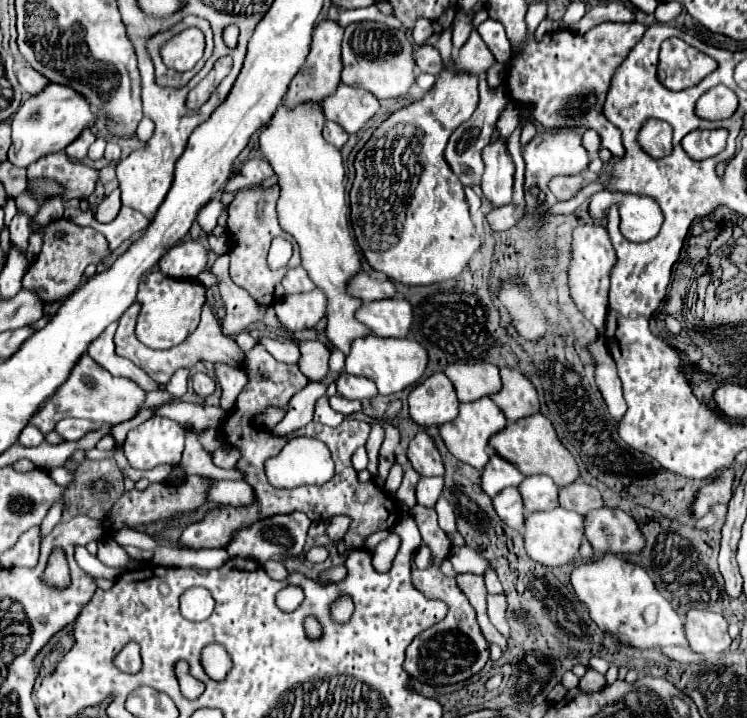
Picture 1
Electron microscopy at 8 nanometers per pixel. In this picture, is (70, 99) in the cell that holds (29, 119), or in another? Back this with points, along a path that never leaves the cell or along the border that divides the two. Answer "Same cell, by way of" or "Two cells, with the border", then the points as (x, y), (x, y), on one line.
Same cell, by way of (52, 119)

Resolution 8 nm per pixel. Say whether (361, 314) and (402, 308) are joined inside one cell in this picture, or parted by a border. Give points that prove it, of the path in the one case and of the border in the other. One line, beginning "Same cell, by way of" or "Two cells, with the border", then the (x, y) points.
Same cell, by way of (382, 305)

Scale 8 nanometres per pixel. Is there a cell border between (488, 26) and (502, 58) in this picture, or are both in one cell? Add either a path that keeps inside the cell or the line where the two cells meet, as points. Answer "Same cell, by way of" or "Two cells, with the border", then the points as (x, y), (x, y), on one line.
Same cell, by way of (494, 49)

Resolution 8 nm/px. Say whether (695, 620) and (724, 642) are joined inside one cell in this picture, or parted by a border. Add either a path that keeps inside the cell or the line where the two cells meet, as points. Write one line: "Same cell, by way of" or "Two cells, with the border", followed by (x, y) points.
Same cell, by way of (710, 628)

